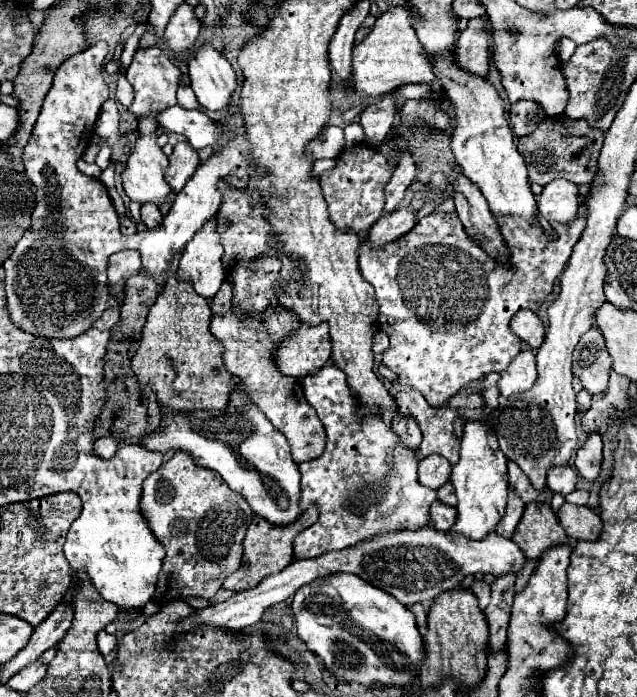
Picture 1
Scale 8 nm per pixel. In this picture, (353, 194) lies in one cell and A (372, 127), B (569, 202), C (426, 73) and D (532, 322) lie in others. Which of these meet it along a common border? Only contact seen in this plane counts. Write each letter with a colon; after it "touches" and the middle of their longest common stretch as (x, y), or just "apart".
A: touches (370, 145)
B: apart
C: apart
D: apart

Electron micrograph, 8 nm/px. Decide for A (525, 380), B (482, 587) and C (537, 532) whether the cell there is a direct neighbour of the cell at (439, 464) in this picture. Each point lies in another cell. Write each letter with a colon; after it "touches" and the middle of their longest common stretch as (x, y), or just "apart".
A: apart
B: apart
C: apart

